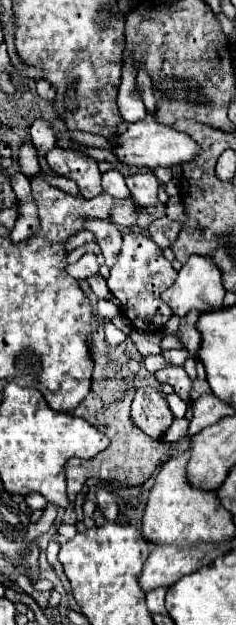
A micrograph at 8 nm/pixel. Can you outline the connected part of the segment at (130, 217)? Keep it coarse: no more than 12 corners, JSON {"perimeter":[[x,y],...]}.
{"perimeter":[[119,200],[113,208],[113,222],[137,226],[137,212],[131,200]]}

